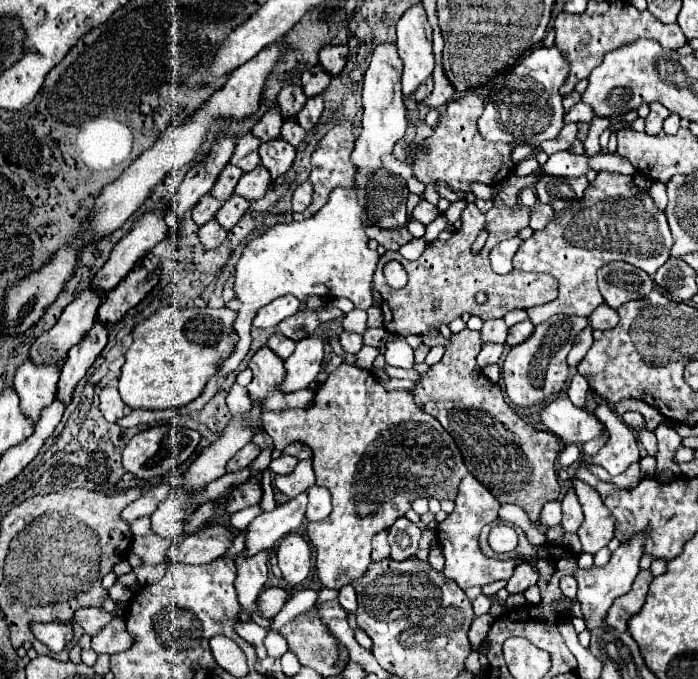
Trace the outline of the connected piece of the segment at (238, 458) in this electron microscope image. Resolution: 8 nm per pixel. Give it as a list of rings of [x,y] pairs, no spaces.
[[[248,443],[244,449],[240,449],[226,465],[226,471],[228,473],[236,473],[236,471],[242,471],[244,467],[248,467],[256,457],[258,457],[260,449],[254,445],[254,443]]]

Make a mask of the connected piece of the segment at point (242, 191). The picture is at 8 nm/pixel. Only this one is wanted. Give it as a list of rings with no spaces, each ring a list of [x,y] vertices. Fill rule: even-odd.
[[[258,165],[258,169],[254,169],[254,173],[242,175],[234,193],[238,193],[240,197],[244,197],[246,201],[252,203],[252,201],[258,201],[264,197],[270,183],[272,183],[272,179],[270,179],[268,171],[262,165]]]

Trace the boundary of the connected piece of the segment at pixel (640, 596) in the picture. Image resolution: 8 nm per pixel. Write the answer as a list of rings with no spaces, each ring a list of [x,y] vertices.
[[[650,569],[640,571],[632,589],[630,589],[630,593],[618,597],[614,601],[614,605],[610,607],[610,611],[606,615],[606,625],[610,625],[616,631],[626,631],[628,619],[642,609],[642,605],[646,601],[646,595],[648,595],[648,585],[652,583],[652,579],[654,579],[654,575],[652,575]]]

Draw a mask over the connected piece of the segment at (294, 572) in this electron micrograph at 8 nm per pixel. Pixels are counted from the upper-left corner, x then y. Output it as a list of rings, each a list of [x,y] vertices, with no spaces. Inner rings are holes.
[[[290,533],[280,541],[280,547],[276,551],[278,567],[290,587],[302,583],[308,577],[312,565],[310,553],[312,551],[308,541],[298,533]]]

